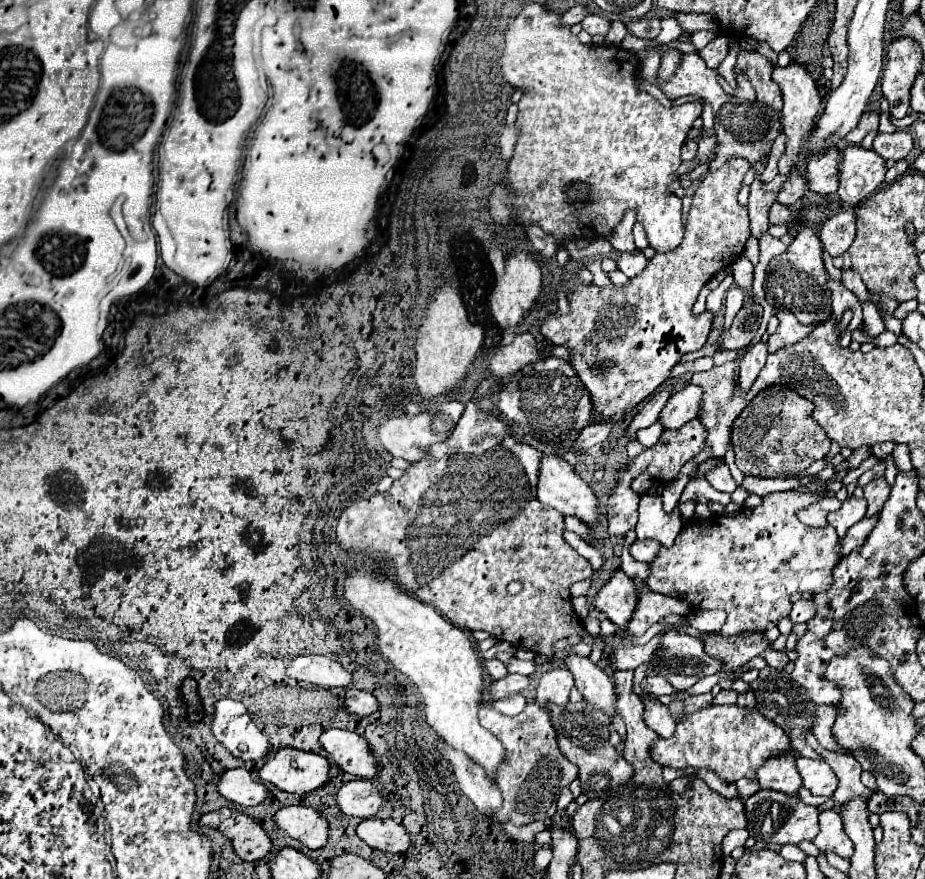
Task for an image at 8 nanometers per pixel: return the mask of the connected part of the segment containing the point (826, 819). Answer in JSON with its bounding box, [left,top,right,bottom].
[813,809,853,857]

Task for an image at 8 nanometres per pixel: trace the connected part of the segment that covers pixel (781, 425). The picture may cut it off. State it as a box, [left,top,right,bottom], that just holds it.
[733,385,829,477]

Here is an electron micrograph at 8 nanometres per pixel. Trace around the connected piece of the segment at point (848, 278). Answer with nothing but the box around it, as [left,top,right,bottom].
[843,269,871,303]

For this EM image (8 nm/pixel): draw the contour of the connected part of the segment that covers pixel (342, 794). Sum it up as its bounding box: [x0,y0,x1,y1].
[337,779,385,819]

